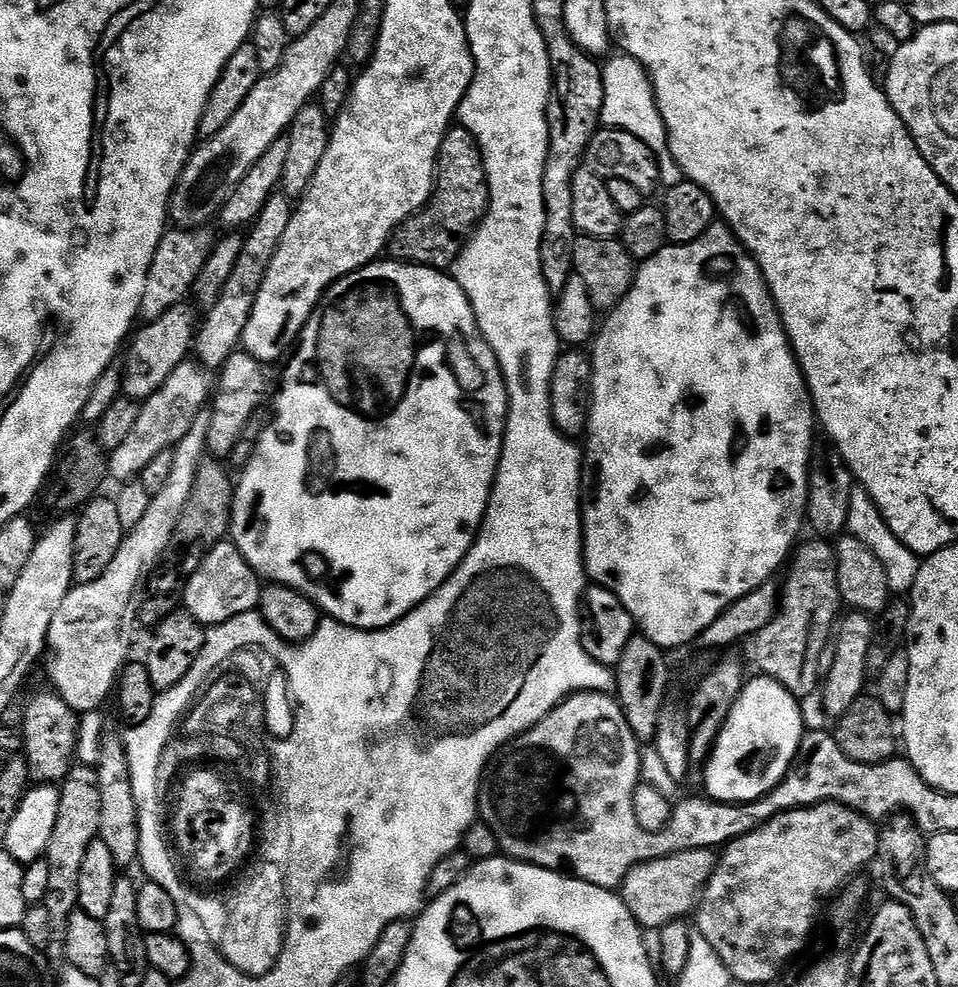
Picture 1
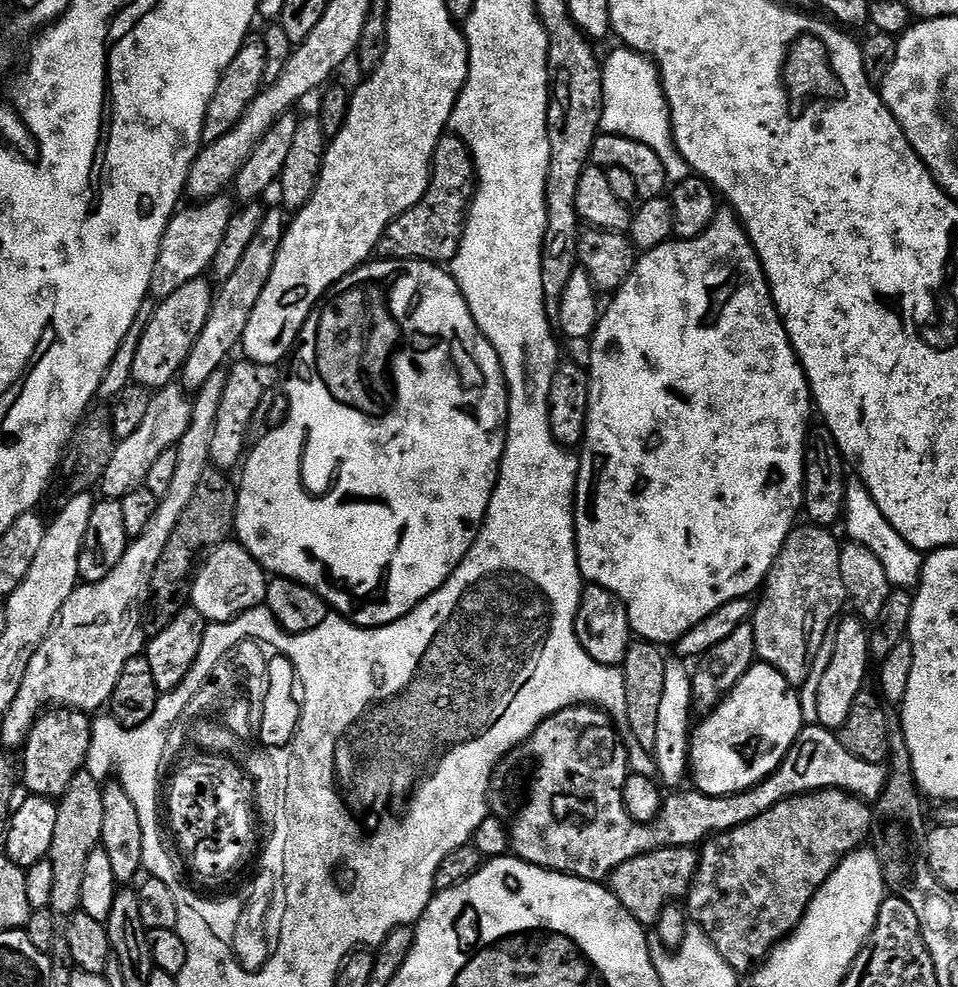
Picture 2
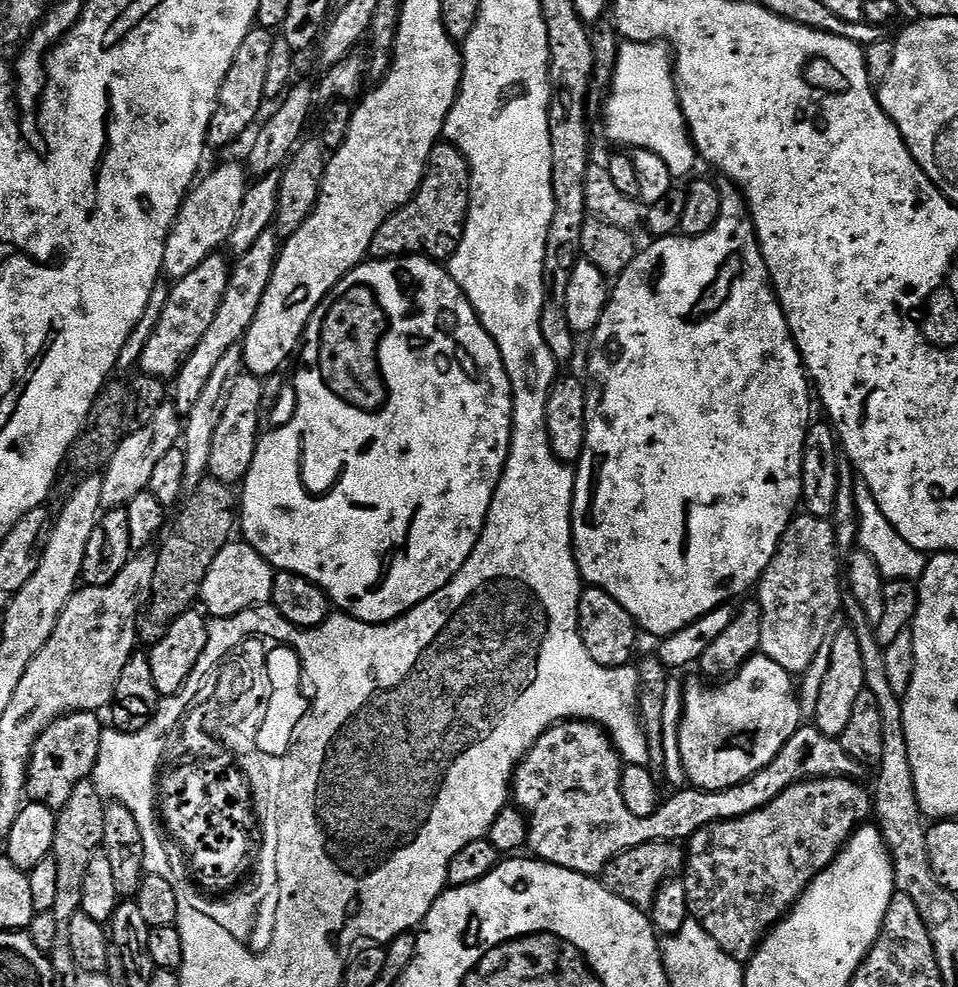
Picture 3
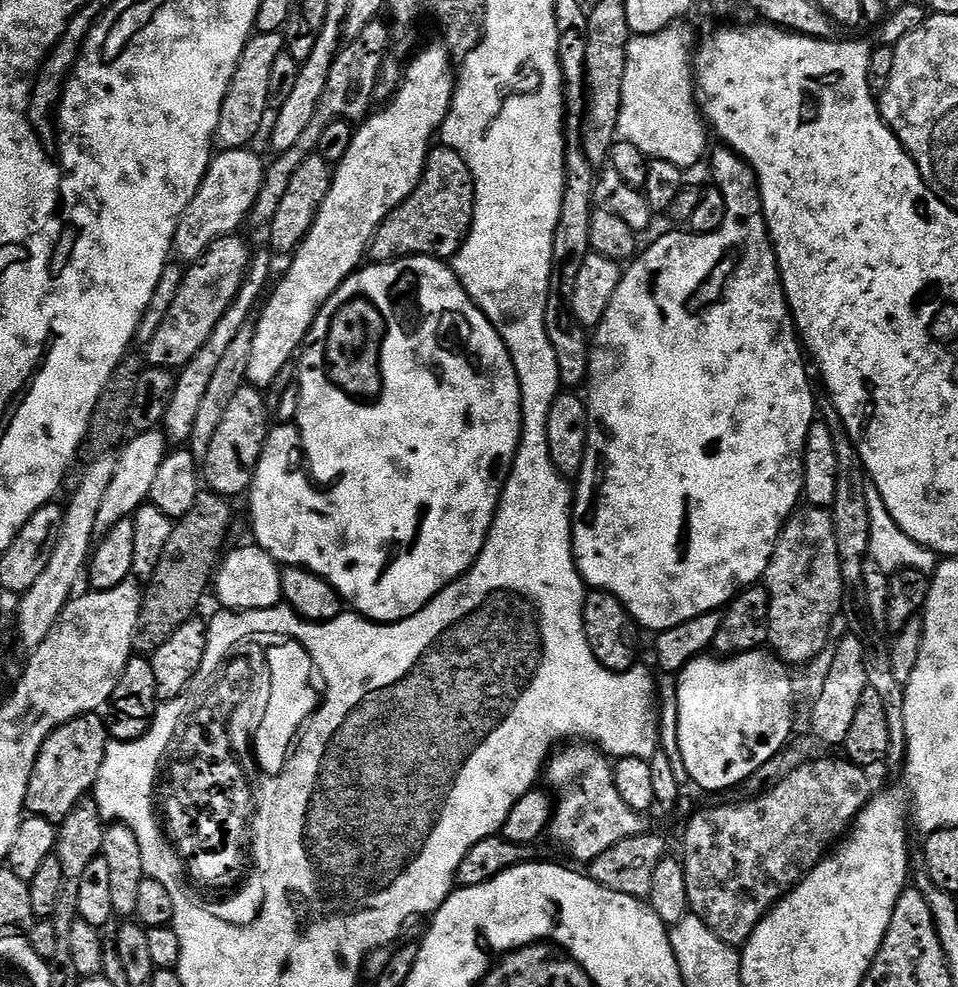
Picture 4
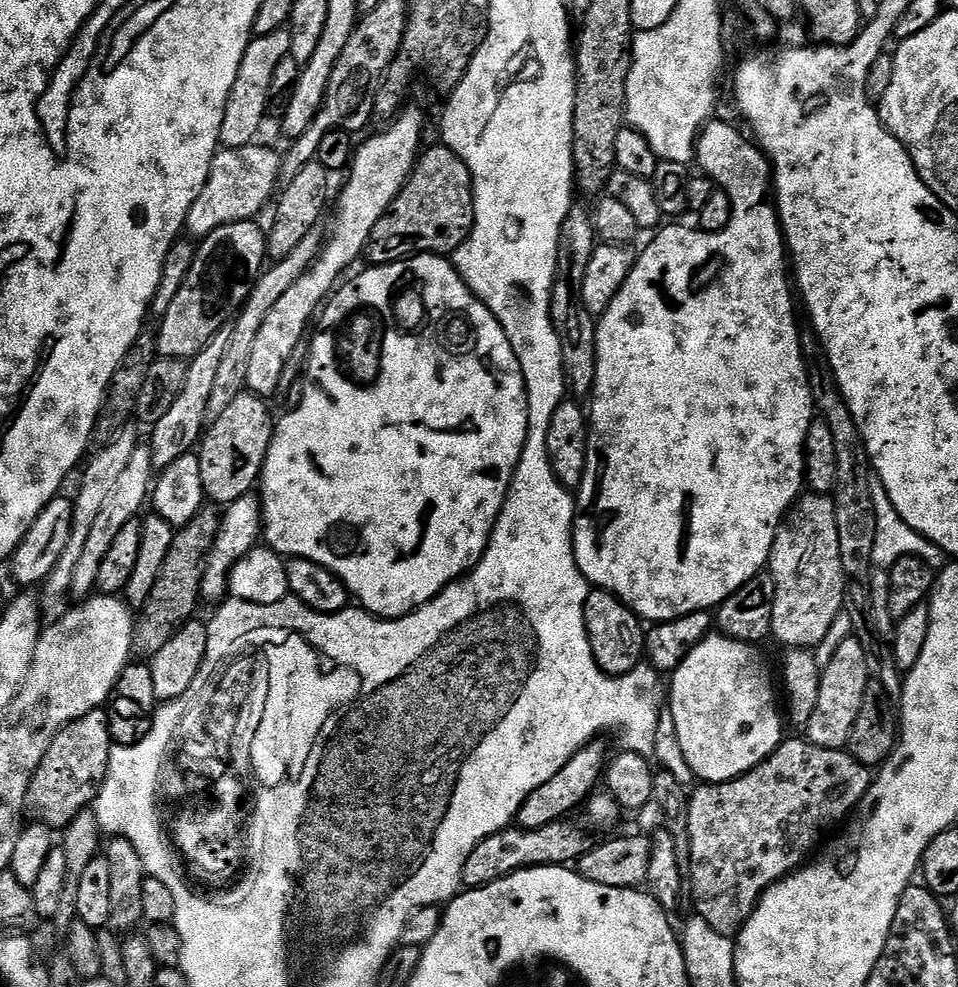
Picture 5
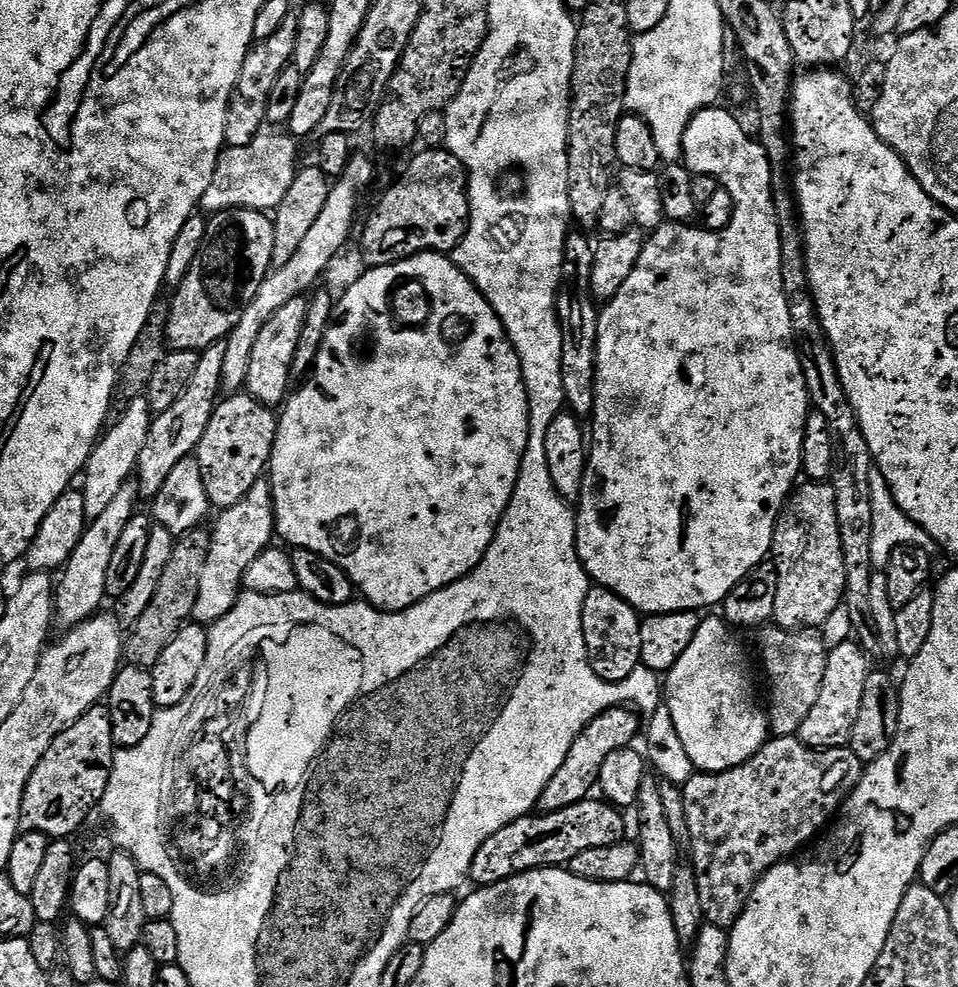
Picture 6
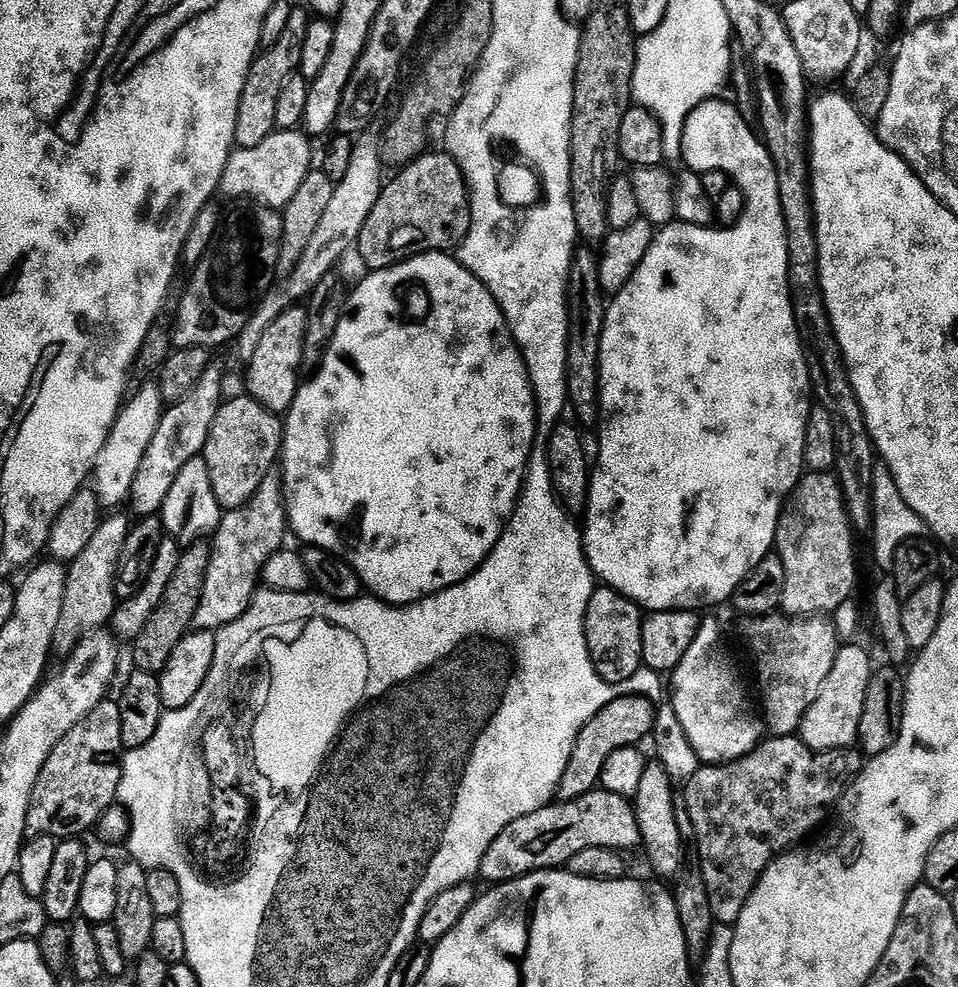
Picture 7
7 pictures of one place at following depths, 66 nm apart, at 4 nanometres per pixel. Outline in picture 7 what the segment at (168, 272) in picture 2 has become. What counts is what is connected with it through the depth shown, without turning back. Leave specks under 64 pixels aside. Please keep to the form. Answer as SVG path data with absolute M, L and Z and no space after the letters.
M280 130L272 132L270 138L266 138L266 142L262 142L259 146L253 148L237 147L226 162L226 170L220 178L219 191L225 192L228 196L240 196L236 198L247 198L252 202L269 204L277 210L285 209L294 198L294 194L298 193L298 188L303 180L314 168L311 143L313 144L313 141L303 131Z

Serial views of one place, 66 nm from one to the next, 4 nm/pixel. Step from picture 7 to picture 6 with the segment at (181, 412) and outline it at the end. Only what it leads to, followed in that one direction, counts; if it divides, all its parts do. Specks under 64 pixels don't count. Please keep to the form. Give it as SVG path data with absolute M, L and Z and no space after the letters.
M224 342L203 349L200 352L198 368L185 387L185 392L168 410L153 419L146 446L142 446L142 454L138 458L134 473L134 483L139 495L143 499L145 496L145 501L155 500L158 492L166 486L170 474L174 474L174 466L178 466L178 462L182 462L187 456L193 455L198 442L202 442L202 434L206 434L206 426L210 426L212 411L216 409L222 392L222 362L225 358Z

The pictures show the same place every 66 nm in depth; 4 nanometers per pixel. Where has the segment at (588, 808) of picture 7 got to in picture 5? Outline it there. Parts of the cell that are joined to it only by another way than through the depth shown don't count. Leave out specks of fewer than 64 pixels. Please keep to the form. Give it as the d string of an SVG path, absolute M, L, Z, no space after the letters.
M567 819L554 822L550 826L542 826L538 830L525 832L519 826L509 826L502 832L488 836L474 850L470 850L470 858L466 858L466 866L462 866L462 884L465 889L481 888L494 883L511 872L521 868L546 868L549 866L568 866L579 861L588 851L590 840L584 837L584 832Z

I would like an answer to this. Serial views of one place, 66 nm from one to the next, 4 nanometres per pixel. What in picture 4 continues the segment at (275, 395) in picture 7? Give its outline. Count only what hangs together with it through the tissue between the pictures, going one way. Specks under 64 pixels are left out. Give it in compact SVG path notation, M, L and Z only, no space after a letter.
M436 44L430 45L429 48L421 47L407 61L400 86L392 95L392 99L381 107L384 109L377 116L369 115L353 131L350 150L346 150L346 158L342 158L339 164L335 165L329 192L321 202L309 232L295 248L288 273L277 282L276 289L274 284L267 293L255 317L256 329L254 342L250 346L248 371L248 384L251 387L265 390L274 382L282 366L293 362L308 339L308 331L312 329L312 323L320 313L320 307L336 293L338 286L347 276L351 276L361 267L378 226L398 205L406 202L406 198L410 198L410 194L418 186L424 173L424 163L428 161L429 151L434 144L432 136L434 140L439 128L444 125L444 119L452 105L452 93L456 91L457 73L454 71L453 57L448 55L447 48Z

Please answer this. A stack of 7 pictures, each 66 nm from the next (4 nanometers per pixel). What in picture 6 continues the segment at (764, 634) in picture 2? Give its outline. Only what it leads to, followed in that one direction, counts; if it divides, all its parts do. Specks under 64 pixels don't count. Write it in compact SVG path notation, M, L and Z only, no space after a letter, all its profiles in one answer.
M804 482L784 502L784 509L774 526L771 559L778 574L778 598L774 598L774 620L789 630L816 630L839 609L846 590L846 562L842 548L842 534L838 526L836 495L828 482Z

